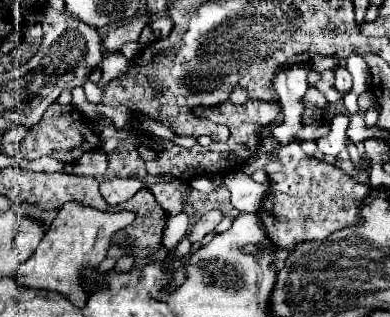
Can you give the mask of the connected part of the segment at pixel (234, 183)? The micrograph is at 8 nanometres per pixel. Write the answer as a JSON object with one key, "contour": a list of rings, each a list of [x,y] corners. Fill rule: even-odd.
{"contour":[[[239,171],[235,175],[229,175],[225,181],[227,189],[231,191],[231,205],[239,209],[241,213],[255,213],[259,211],[265,197],[271,193],[271,181],[257,183],[251,175]]]}

